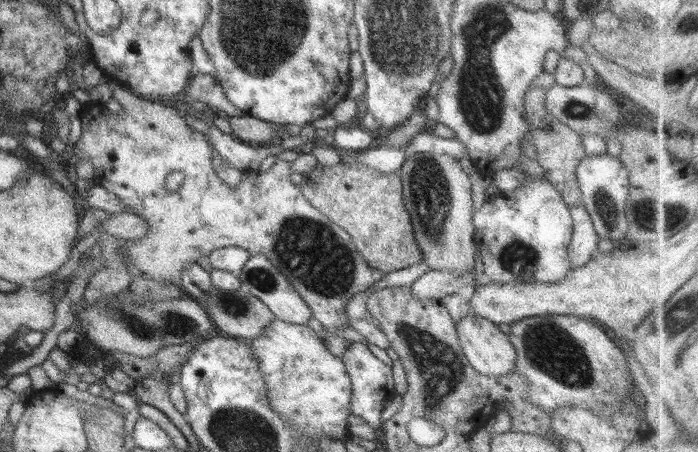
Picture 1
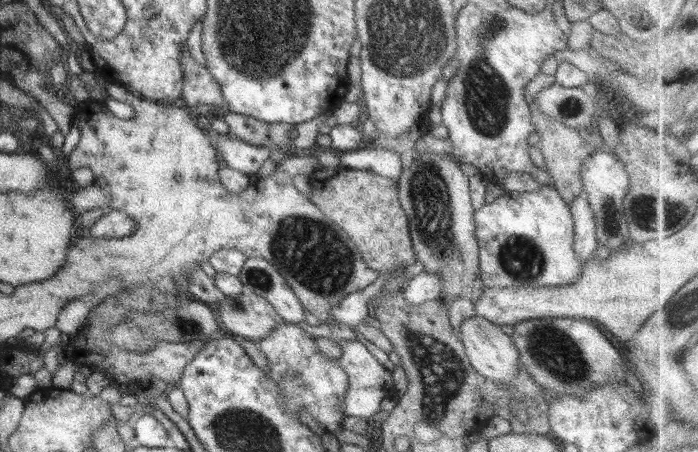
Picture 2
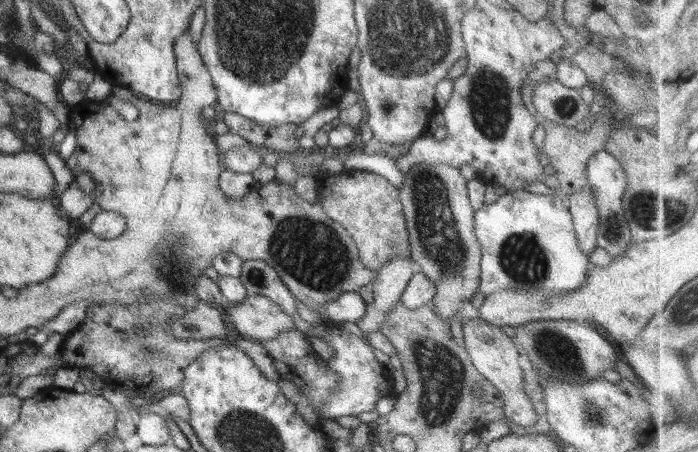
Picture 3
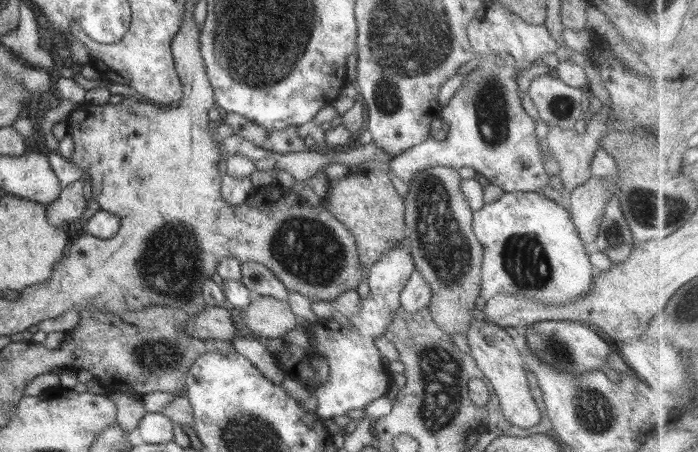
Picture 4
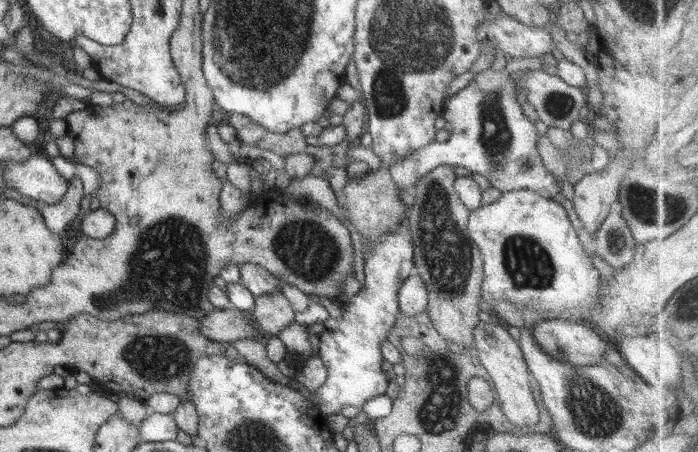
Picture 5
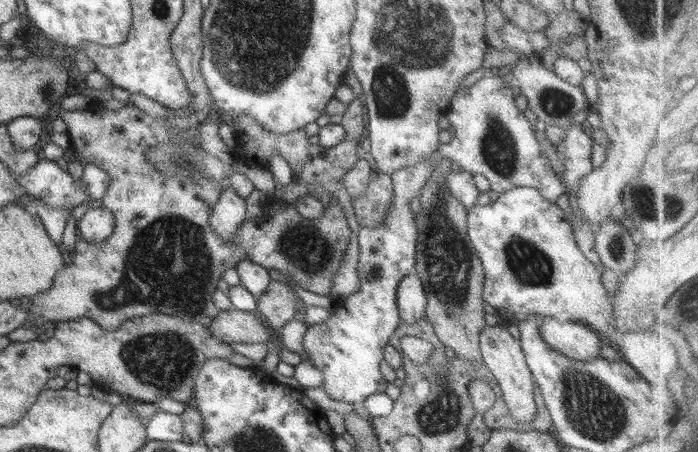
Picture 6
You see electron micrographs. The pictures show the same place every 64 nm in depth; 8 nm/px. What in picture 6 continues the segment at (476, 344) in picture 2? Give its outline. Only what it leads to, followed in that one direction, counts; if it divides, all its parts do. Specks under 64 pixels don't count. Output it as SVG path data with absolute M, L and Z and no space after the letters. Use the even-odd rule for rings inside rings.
M487 325L479 334L479 345L483 356L482 363L488 367L493 374L495 382L499 384L502 391L501 402L507 404L509 413L520 423L532 420L536 416L536 402L534 401L533 374L527 365L525 354L521 349L519 339L512 335L502 326Z

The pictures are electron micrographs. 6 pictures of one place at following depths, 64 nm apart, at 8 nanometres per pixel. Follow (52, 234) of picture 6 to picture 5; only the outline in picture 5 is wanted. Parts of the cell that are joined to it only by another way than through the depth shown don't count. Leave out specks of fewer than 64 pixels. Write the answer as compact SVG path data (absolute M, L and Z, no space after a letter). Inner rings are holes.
M74 176L69 183L67 192L65 192L62 202L58 204L46 204L45 202L34 200L17 190L5 187L3 190L4 198L17 200L22 204L33 206L45 220L45 225L53 232L54 235L64 236L68 225L76 218L79 212L80 200L85 196L84 185L82 180Z

